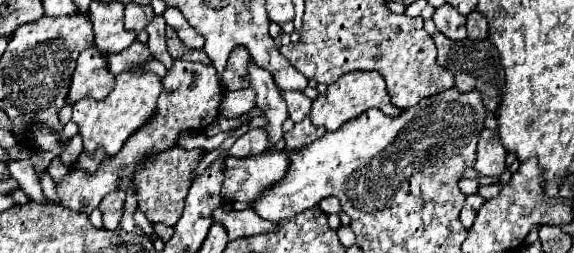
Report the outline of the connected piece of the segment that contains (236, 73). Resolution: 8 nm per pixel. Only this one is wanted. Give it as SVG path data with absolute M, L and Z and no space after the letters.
M235 47L227 59L227 65L221 73L221 85L225 91L235 91L235 89L243 89L247 87L247 71L245 71L245 63L251 59L249 51L245 51L245 47Z

